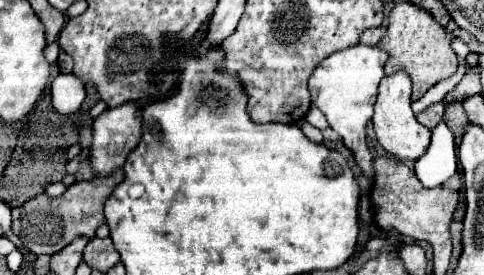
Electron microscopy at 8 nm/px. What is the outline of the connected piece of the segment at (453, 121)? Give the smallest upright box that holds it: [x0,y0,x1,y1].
[444,102,468,142]

